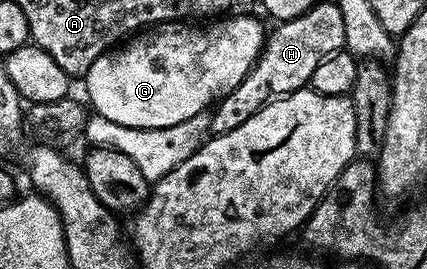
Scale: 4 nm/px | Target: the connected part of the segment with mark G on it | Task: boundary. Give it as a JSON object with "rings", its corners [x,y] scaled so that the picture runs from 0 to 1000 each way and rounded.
{"rings":[[[541,59],[499,71],[485,93],[487,108],[440,82],[377,89],[349,149],[328,126],[297,152],[300,178],[281,171],[241,193],[220,216],[211,260],[192,286],[197,327],[206,338],[204,383],[239,439],[319,476],[403,472],[504,390],[518,357],[543,342],[548,320],[567,305],[574,275],[590,257],[590,234],[609,212],[623,145],[623,104],[595,63]]]}

